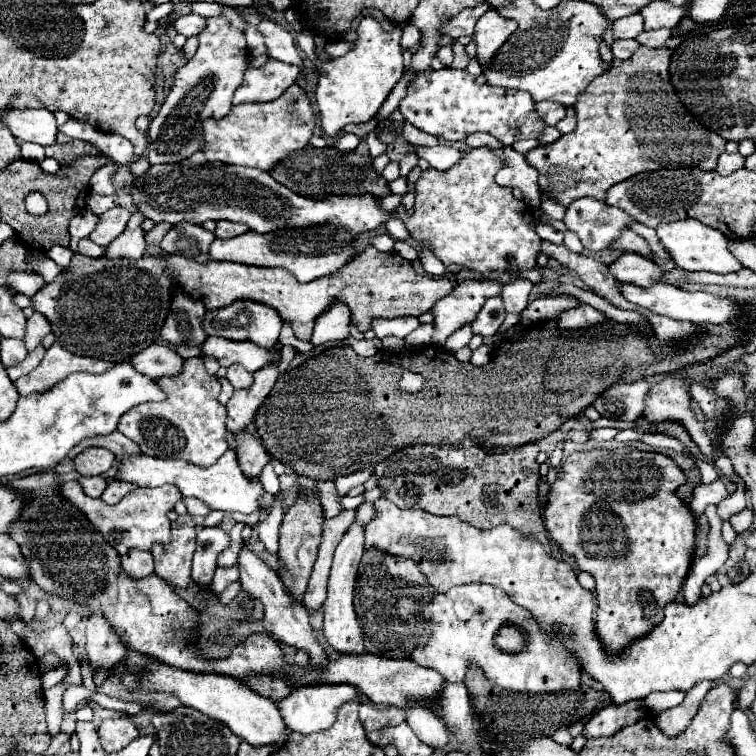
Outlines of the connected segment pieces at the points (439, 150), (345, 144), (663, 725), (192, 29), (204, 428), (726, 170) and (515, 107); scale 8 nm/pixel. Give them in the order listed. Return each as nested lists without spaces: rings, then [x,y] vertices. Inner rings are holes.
[[[409,144],[409,152],[417,154],[419,158],[425,158],[431,168],[437,168],[437,170],[447,170],[451,168],[453,164],[457,164],[457,160],[461,160],[463,152],[459,150],[453,150],[453,148],[447,148],[443,144],[437,144],[433,148],[425,148],[425,146],[411,146]]]
[[[346,133],[339,139],[338,145],[335,146],[339,151],[350,152],[355,150],[355,148],[359,145],[359,143],[360,140],[356,135],[351,133]]]
[[[711,680],[699,682],[693,686],[693,690],[685,692],[685,700],[679,706],[659,712],[657,720],[655,720],[659,730],[663,730],[663,734],[669,734],[669,736],[681,734],[681,730],[685,730],[685,726],[689,724],[689,718],[693,718],[693,714],[697,714],[697,708],[699,708],[703,696],[713,686],[715,686],[715,682],[711,682]]]
[[[187,14],[187,16],[179,16],[175,22],[173,22],[175,30],[183,36],[199,36],[201,30],[207,26],[205,24],[205,18],[203,16],[197,16],[197,14]]]
[[[187,358],[177,376],[154,379],[167,394],[163,402],[145,402],[135,406],[119,420],[119,432],[141,446],[145,456],[177,458],[191,464],[215,464],[229,448],[227,436],[227,410],[219,402],[221,384],[209,376],[203,358]]]
[[[723,152],[723,154],[719,156],[717,172],[719,172],[721,176],[729,176],[729,174],[741,170],[741,168],[745,168],[745,158],[743,158],[739,152],[735,152],[735,154],[727,154],[727,152]]]
[[[427,70],[419,74],[407,90],[399,106],[401,114],[415,128],[433,134],[441,140],[465,140],[473,132],[489,132],[503,144],[513,144],[523,138],[537,138],[545,128],[535,112],[535,102],[529,94],[509,88],[495,88],[489,84],[477,86],[467,70]]]

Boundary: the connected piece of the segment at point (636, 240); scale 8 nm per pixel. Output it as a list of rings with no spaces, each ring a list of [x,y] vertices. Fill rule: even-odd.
[[[627,230],[617,242],[613,242],[611,248],[617,248],[617,250],[623,250],[623,252],[635,252],[635,254],[641,254],[645,258],[651,258],[653,260],[653,254],[651,254],[651,248],[647,246],[645,238],[641,238],[639,234],[635,234],[633,230]]]

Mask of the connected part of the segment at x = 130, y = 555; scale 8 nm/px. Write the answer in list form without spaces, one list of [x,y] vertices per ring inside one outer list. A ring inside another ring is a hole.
[[[129,550],[121,556],[121,568],[131,578],[145,578],[153,574],[153,556],[143,550]]]

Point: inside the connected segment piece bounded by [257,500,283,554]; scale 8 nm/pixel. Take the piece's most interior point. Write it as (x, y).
(268, 528)

